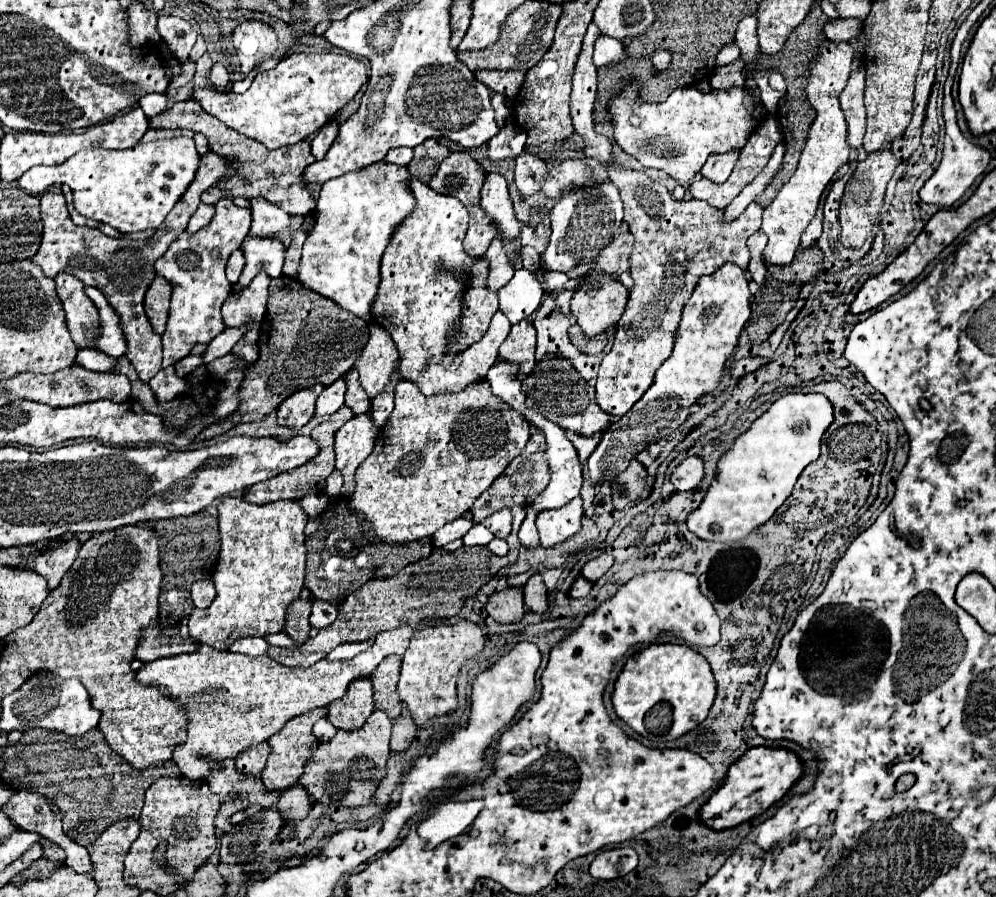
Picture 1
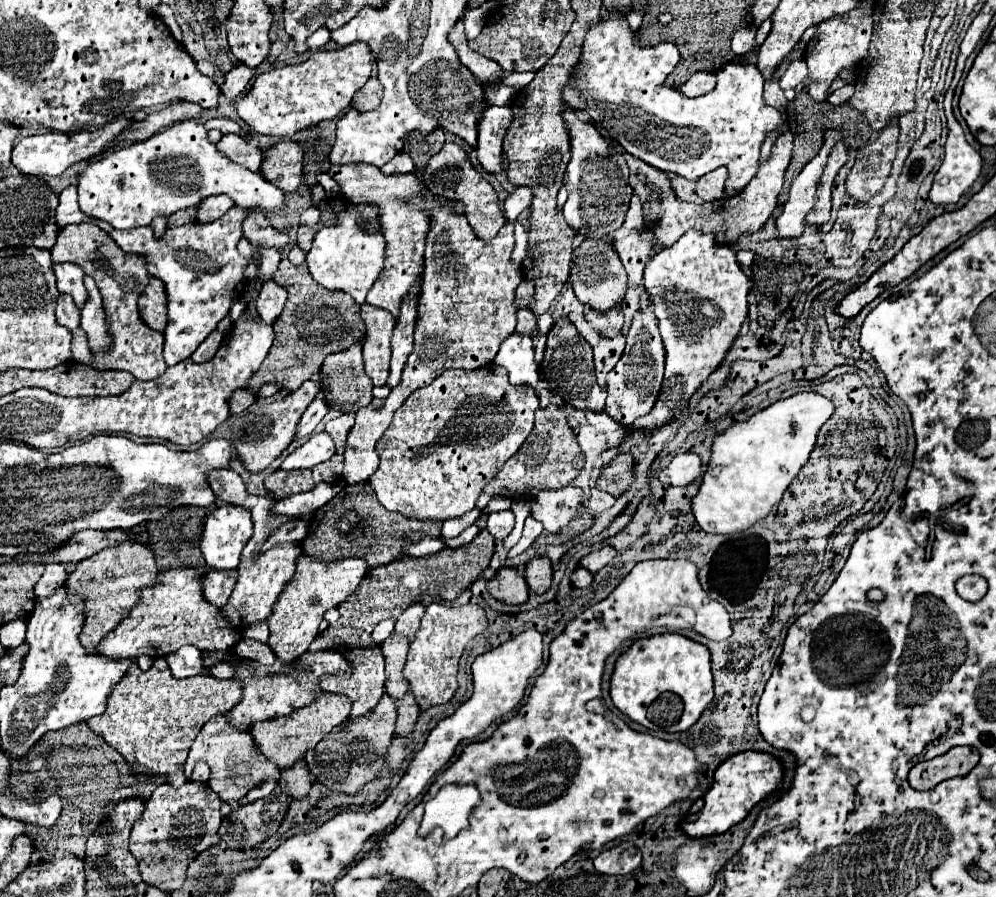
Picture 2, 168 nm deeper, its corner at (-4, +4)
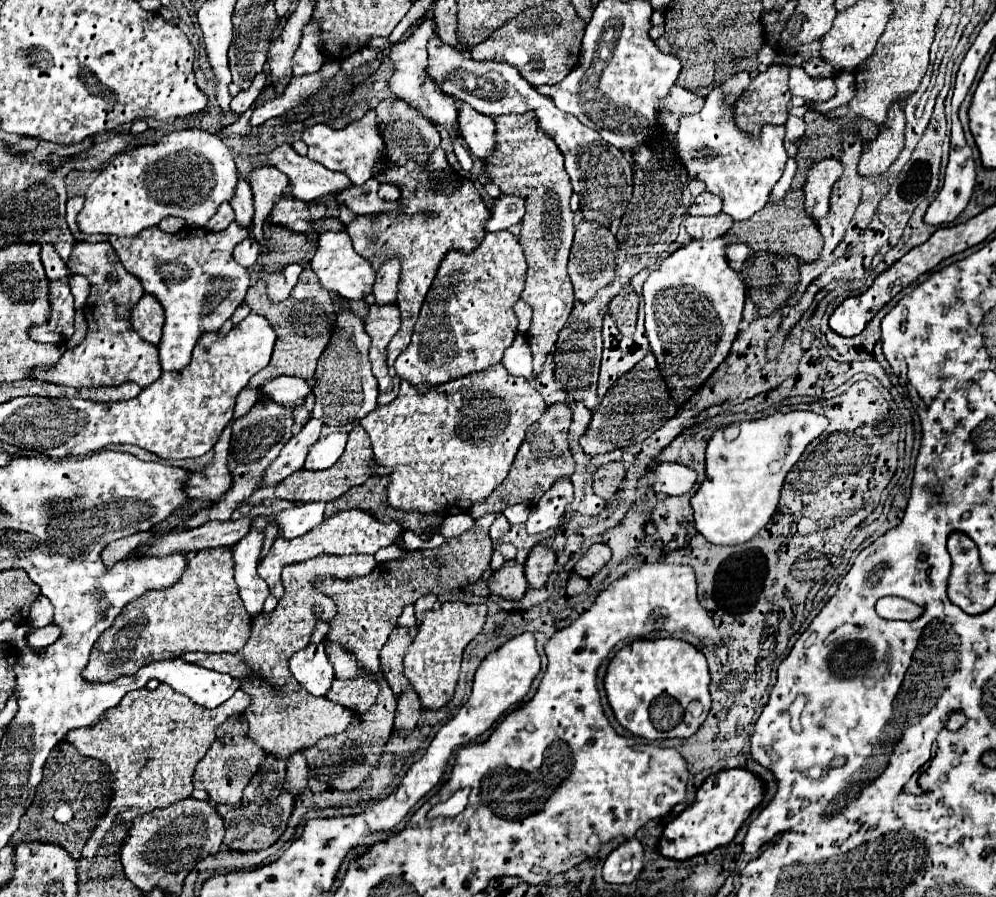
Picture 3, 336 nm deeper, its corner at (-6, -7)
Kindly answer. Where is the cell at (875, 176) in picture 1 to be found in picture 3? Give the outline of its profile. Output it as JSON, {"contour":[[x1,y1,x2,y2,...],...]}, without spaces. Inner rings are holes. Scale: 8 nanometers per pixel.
{"contour":[[894,101,888,107,886,121,880,125,876,139,868,145,870,147,862,151,858,171,860,175,880,175,892,165,904,147,904,111,900,101]]}

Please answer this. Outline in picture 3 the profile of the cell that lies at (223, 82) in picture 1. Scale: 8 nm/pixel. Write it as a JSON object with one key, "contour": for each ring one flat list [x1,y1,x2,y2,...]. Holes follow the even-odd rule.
{"contour":[[260,73,260,75,256,75,254,83,252,83,248,89,240,91,240,93,232,99,232,103,230,103,232,111,234,111,234,113,238,113,238,115,242,115,242,113,244,113,244,111,246,111,246,109,256,101,258,93,260,93,264,87,266,87,266,75,264,75,264,73]]}

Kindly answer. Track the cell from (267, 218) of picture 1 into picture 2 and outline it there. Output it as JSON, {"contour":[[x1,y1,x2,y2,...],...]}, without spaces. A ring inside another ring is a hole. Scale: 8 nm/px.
{"contour":[[184,120,172,124,168,130,154,134,148,140,134,142,122,146,120,150,112,150,100,160,90,160,86,168,78,174,78,204,80,210,92,218,106,220,114,228,140,228,148,226,156,216,170,216,176,210,186,206,198,206,204,198,214,194,228,194,236,206,244,206,246,210,278,210,284,206,284,192,276,186,262,180,258,172,250,172,222,156,212,142,208,142,204,124,196,120]]}

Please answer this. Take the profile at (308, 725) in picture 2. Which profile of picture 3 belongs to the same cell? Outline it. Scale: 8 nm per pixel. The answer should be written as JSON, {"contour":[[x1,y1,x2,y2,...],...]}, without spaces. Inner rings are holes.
{"contour":[[316,555,302,563,292,563,282,569,284,595,278,599,276,609,270,615,258,615,252,621,252,635,242,651,238,653,184,653,180,659,214,669,218,673,228,673,234,679,244,681,242,691,250,697,250,705,244,717,250,725,252,739,268,753,290,759,296,751,312,747,322,737,338,735,352,721,352,711,328,701,326,697,310,695,290,673,288,659,310,643,310,635,316,621,328,621,334,615,334,603,326,595,314,589,318,577,328,573,338,579,354,579,368,575,376,565,374,555],[320,605,322,613,316,615,314,607]]}

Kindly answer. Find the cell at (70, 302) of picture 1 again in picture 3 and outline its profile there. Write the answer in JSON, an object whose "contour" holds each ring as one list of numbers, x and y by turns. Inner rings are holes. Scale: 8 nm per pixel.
{"contour":[[44,243,42,245,42,251,40,251,40,257,42,257,42,263,44,263,44,271,48,275,48,279,64,279,68,281,68,269,64,267,60,255,56,253,54,245,52,243]]}

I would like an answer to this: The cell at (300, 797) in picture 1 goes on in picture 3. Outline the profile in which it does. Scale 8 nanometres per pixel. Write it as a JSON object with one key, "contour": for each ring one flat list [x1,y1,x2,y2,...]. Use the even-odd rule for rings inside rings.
{"contour":[[296,753,288,759,288,769,286,769,286,781,284,781,284,791,288,793,302,793,308,781,308,763,304,753]]}

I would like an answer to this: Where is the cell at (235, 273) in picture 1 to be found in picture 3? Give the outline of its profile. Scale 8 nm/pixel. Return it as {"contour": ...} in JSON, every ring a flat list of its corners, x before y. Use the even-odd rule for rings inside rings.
{"contour":[[244,239,242,243,238,243,236,247,234,247,234,259,236,259,236,263,240,263,242,267,252,267,254,263,256,263,256,259,258,259,258,255,260,255,260,245,258,245,258,241,256,239]]}

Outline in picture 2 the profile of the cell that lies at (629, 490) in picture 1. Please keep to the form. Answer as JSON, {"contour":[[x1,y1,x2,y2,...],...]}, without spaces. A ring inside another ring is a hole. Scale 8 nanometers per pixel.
{"contour":[[618,454,600,474,598,486,612,494,614,498,620,498,624,492,630,490,632,482,636,480,634,470,634,456,632,454]]}

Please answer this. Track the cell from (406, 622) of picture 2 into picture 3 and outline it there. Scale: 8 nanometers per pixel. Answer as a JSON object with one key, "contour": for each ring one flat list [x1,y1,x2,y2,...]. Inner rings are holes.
{"contour":[[424,595,424,597,420,597,416,603,414,603,414,607,416,607,416,619,418,619,418,623,422,621,422,615,424,615,424,611,428,611,428,609,432,609,434,607,434,603,438,601,438,595]]}

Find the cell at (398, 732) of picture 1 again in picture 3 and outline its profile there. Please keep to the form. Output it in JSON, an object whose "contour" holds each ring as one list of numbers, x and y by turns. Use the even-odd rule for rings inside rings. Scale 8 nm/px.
{"contour":[[408,687,408,691,398,695,398,705,396,705,396,719,394,719,394,729,400,735,408,735,412,733,412,729,416,727,418,719,420,719,420,711,422,711,422,703,418,693]]}

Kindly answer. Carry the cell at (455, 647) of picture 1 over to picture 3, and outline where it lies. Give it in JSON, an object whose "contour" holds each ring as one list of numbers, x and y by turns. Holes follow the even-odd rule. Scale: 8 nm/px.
{"contour":[[446,601,438,609,424,613,422,623,418,625,418,633,404,655,404,675,410,679,426,709,440,709,452,699,460,673,462,651,482,631,486,611,488,609,484,603,466,605,460,601]]}

